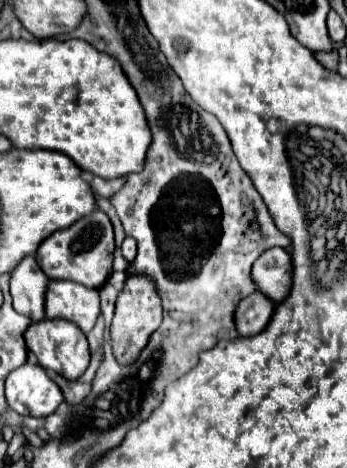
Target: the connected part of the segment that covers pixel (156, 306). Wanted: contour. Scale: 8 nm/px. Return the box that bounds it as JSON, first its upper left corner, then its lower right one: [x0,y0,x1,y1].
[111,274,161,362]

